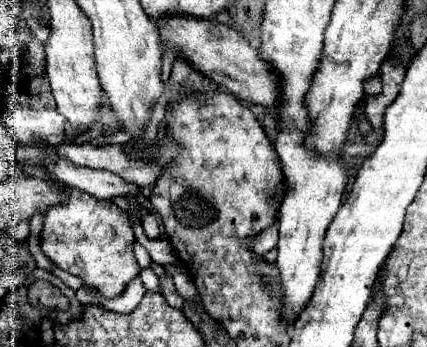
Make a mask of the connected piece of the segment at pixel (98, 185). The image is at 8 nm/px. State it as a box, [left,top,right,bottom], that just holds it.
[47,160,139,200]

